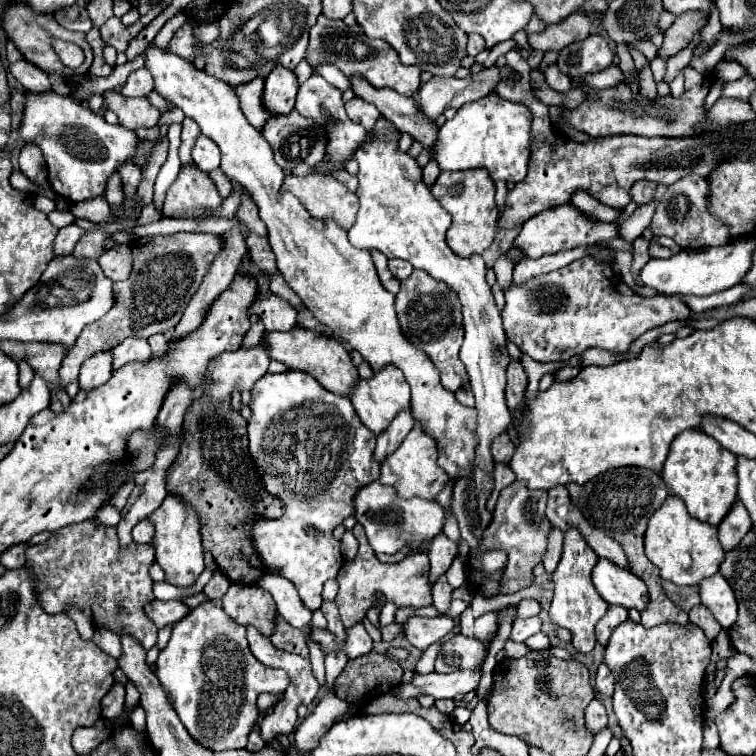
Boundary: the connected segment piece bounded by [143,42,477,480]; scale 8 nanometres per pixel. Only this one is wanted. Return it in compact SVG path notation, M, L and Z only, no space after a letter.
M153 42L145 48L143 56L145 68L153 76L155 92L199 124L203 136L211 138L221 150L221 170L251 192L251 198L259 206L259 218L267 224L269 244L285 282L313 316L357 350L373 370L385 364L403 370L405 380L411 386L413 416L437 442L437 464L453 480L459 480L461 476L469 478L477 454L477 410L461 406L453 392L447 392L441 386L439 372L433 368L429 356L407 344L397 322L393 306L395 296L381 286L371 254L367 250L357 250L347 240L347 232L337 224L311 216L293 194L279 192L285 172L275 164L267 140L241 112L239 98L229 84L197 70L191 62Z

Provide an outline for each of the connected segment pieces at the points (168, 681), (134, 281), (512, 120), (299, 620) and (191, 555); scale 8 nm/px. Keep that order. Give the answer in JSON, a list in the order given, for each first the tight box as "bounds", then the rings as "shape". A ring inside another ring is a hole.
[{"bounds":[157,600,289,752],"shape":[[[213,600],[199,604],[173,626],[171,640],[159,652],[159,658],[157,658],[157,678],[165,686],[165,690],[173,696],[173,708],[181,718],[183,726],[187,728],[187,732],[201,746],[211,748],[213,752],[245,748],[247,736],[259,718],[259,712],[255,708],[257,696],[261,692],[281,694],[289,684],[289,676],[285,670],[273,670],[255,660],[255,656],[247,646],[245,626],[233,622],[223,612],[223,608]]]},{"bounds":[59,232,223,390],"shape":[[[177,232],[171,236],[149,236],[131,244],[133,272],[125,282],[113,284],[113,306],[97,322],[87,324],[75,346],[67,350],[59,368],[59,386],[65,390],[69,382],[79,378],[81,364],[99,350],[111,350],[125,338],[149,338],[157,332],[167,332],[177,326],[185,304],[197,292],[205,272],[219,254],[223,236]]]},{"bounds":[431,92,533,182],"shape":[[[495,92],[477,102],[461,106],[455,118],[439,128],[439,142],[431,156],[441,170],[473,170],[485,168],[493,182],[521,182],[527,174],[531,158],[531,122],[533,114],[525,104],[499,98]]]},{"bounds":[257,576,311,628],"shape":[[[265,576],[257,582],[257,586],[265,588],[271,592],[275,604],[277,604],[277,612],[291,624],[291,626],[297,626],[297,628],[303,628],[309,620],[311,620],[311,610],[305,608],[301,604],[301,598],[295,590],[295,586],[283,578],[283,576]]]},{"bounds":[149,494,205,588],"shape":[[[167,494],[163,504],[149,516],[155,526],[151,546],[155,548],[155,560],[165,572],[165,582],[177,588],[191,588],[205,568],[203,546],[201,546],[201,520],[197,510],[177,494]]]}]

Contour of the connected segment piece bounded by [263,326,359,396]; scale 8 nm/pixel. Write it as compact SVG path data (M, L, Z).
M293 326L287 332L265 332L263 334L263 346L269 352L269 360L277 360L281 364L285 364L291 370L301 370L311 374L317 382L323 384L323 388L327 388L329 392L347 396L349 388L357 382L357 370L351 362L349 352L341 346L339 340L317 334L313 330L301 328L301 326Z

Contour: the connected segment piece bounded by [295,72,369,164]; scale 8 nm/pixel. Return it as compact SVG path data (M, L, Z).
M315 72L311 74L311 78L305 84L299 86L295 110L301 116L311 118L325 132L325 138L327 138L327 144L325 144L325 160L331 162L331 164L341 164L343 160L351 158L353 152L367 140L367 134L369 132L361 124L353 124L347 118L345 108L343 108L341 98L339 98L339 90L335 86L331 86L323 76L319 76Z

